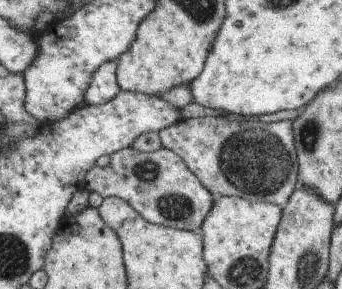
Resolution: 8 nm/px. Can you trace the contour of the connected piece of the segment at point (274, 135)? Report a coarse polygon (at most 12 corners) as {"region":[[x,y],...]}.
{"region":[[181,119],[158,132],[214,197],[296,185],[292,121]]}

